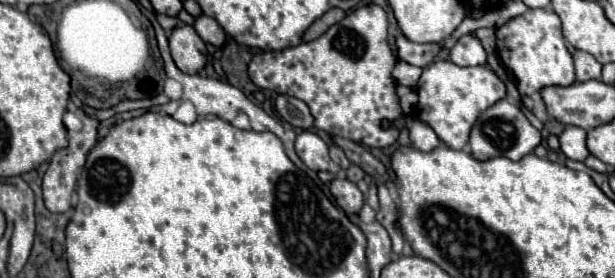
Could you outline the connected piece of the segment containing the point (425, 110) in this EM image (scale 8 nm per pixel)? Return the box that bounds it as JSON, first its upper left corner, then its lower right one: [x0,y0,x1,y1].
[417,60,505,150]

